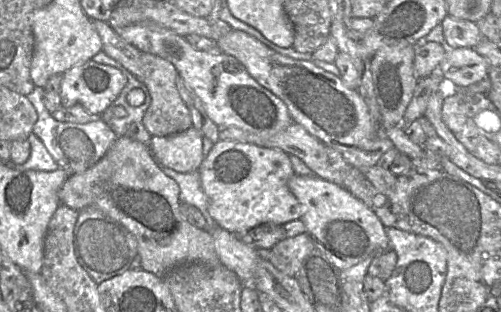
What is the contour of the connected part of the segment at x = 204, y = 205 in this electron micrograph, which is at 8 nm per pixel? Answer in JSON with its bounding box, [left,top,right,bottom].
[152,154,218,231]

